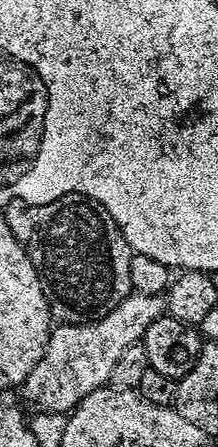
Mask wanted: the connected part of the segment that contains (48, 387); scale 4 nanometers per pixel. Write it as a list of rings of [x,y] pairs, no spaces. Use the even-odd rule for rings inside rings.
[[[132,293],[104,317],[91,323],[58,323],[48,337],[44,357],[36,361],[32,373],[22,383],[20,398],[27,408],[35,407],[46,415],[62,415],[74,410],[88,393],[107,386],[112,368],[128,345],[142,341],[148,325],[162,318],[166,301],[162,295]]]

